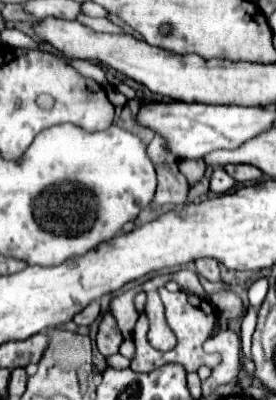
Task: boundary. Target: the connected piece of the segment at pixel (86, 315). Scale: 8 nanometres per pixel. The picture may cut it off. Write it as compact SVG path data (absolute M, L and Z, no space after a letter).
M92 302L74 316L74 322L80 326L90 326L98 318L98 314L100 314L100 302Z

